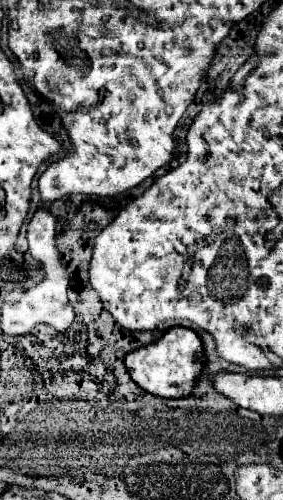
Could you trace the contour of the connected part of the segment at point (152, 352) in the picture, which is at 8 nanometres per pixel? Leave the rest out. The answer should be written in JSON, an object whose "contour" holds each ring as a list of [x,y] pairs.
{"contour":[[[170,328],[156,342],[134,350],[126,356],[126,368],[136,384],[140,384],[146,392],[162,398],[182,398],[190,396],[198,376],[202,374],[202,362],[206,360],[202,338],[190,328]]]}

